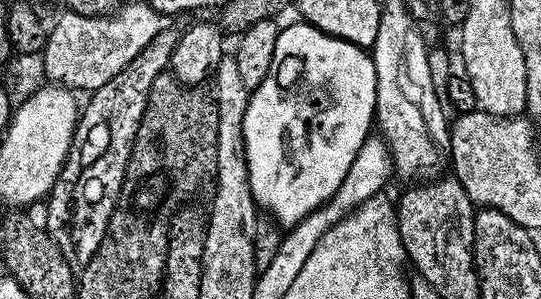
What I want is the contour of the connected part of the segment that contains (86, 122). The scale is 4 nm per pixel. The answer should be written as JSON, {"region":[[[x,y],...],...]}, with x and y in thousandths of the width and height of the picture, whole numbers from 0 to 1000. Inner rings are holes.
{"region":[[[312,87],[299,90],[283,137],[266,157],[224,241],[205,258],[194,284],[163,321],[165,348],[146,371],[142,428],[135,448],[135,482],[128,492],[128,518],[120,532],[116,565],[102,605],[96,639],[87,656],[91,696],[83,706],[81,769],[109,833],[113,856],[126,873],[129,896],[155,900],[176,839],[183,833],[192,786],[198,779],[200,739],[216,696],[216,666],[224,656],[224,622],[231,602],[237,528],[246,508],[246,475],[257,445],[257,418],[264,405],[264,378],[272,365],[272,338],[279,311],[279,284],[287,284],[287,258],[307,247],[314,234],[316,177],[323,177],[333,100]]]}

